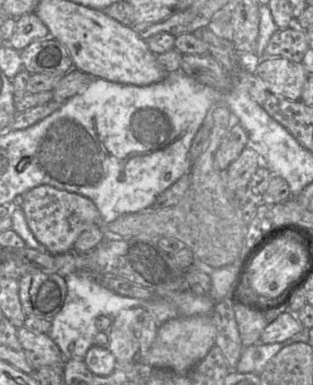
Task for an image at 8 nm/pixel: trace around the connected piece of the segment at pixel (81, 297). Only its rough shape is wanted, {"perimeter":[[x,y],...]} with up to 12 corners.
{"perimeter":[[95,275],[65,278],[67,296],[47,333],[64,361],[84,359],[99,316],[138,307]]}

